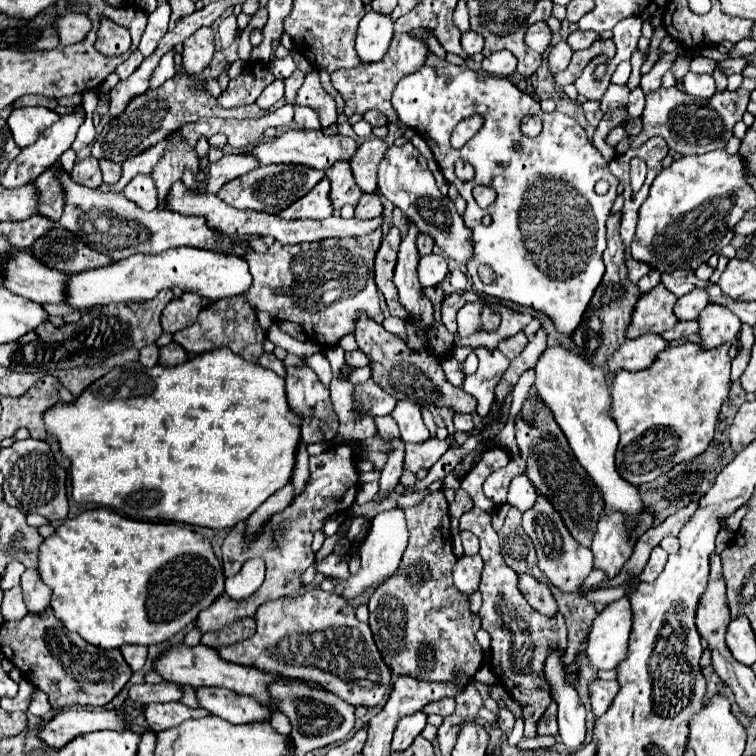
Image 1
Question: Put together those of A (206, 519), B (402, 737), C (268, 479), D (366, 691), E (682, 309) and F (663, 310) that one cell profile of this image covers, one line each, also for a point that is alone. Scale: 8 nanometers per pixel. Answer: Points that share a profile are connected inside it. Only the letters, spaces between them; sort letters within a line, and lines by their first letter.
A C
B
D
E
F

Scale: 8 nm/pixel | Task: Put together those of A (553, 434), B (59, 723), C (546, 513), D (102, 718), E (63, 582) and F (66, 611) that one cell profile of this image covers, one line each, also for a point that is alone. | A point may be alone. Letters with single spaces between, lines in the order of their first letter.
A
B D
C
E F

